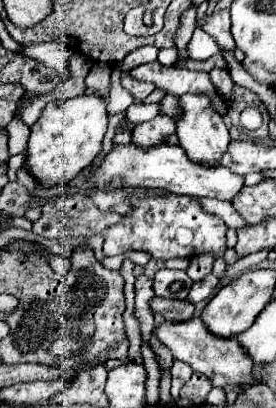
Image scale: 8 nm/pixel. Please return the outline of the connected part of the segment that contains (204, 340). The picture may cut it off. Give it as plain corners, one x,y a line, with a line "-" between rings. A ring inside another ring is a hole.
193,317
191,321
165,321
153,329
153,337
157,337
161,345
165,345
173,353
173,359
189,363
193,371
207,375
213,387
231,391
237,385
251,383
251,379
255,377
253,367
249,365
249,357
245,357
245,351
237,345
237,339
213,335
205,327
201,317

